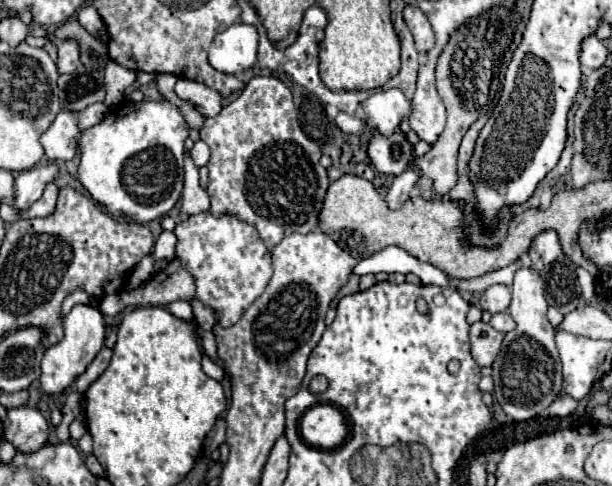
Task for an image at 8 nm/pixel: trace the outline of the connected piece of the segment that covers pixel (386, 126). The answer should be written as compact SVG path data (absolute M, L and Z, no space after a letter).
M389 88L387 92L377 92L363 102L363 112L369 128L379 130L383 136L391 136L401 120L411 116L411 100L399 88Z

